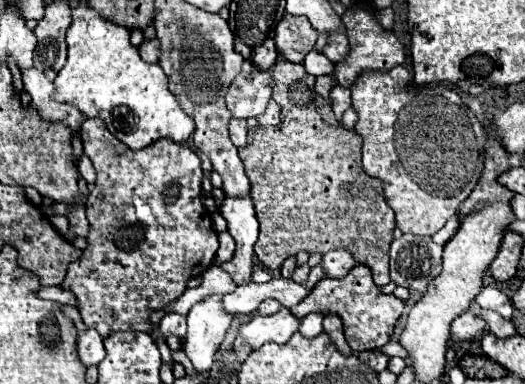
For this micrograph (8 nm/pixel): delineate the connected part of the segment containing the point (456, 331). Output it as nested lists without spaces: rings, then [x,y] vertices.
[[[463,312],[453,324],[451,324],[451,340],[453,342],[463,342],[463,340],[473,340],[481,330],[485,330],[485,322],[475,316],[473,312]]]

